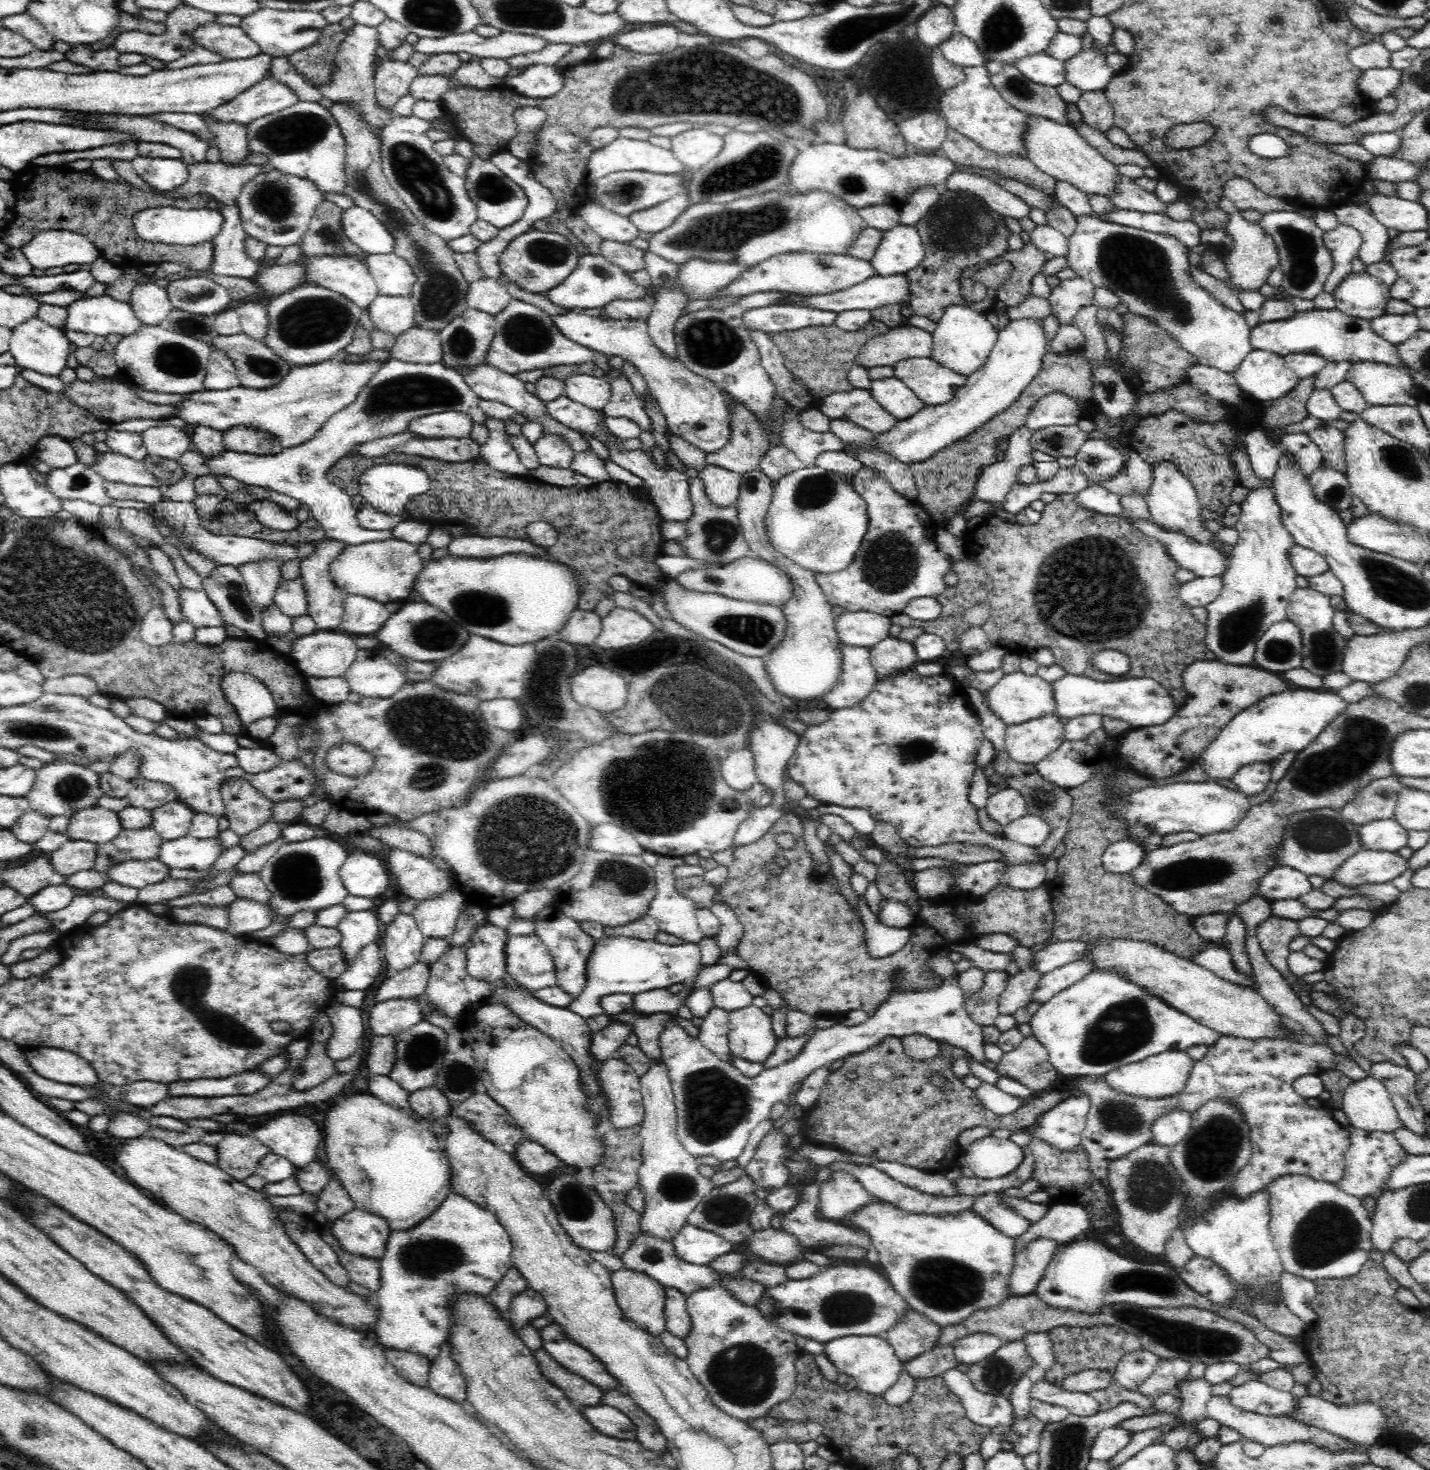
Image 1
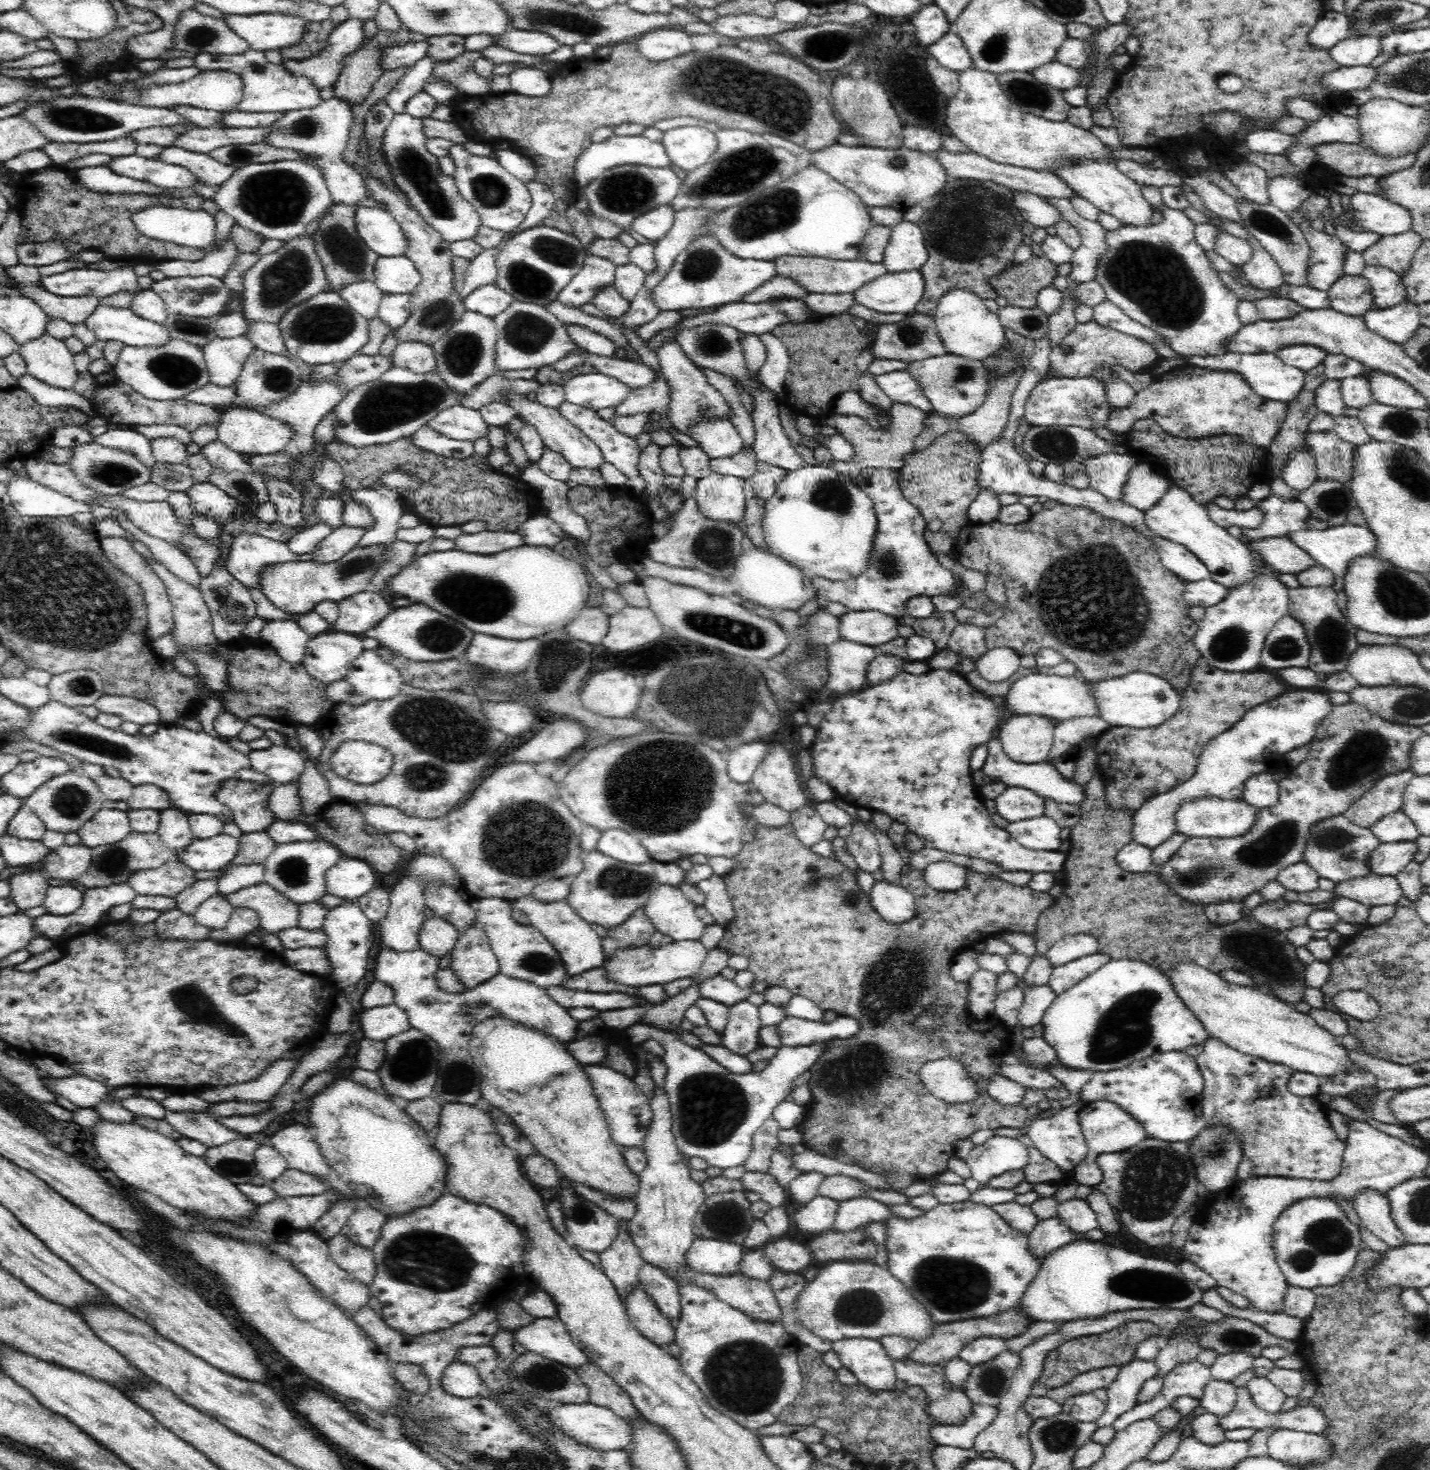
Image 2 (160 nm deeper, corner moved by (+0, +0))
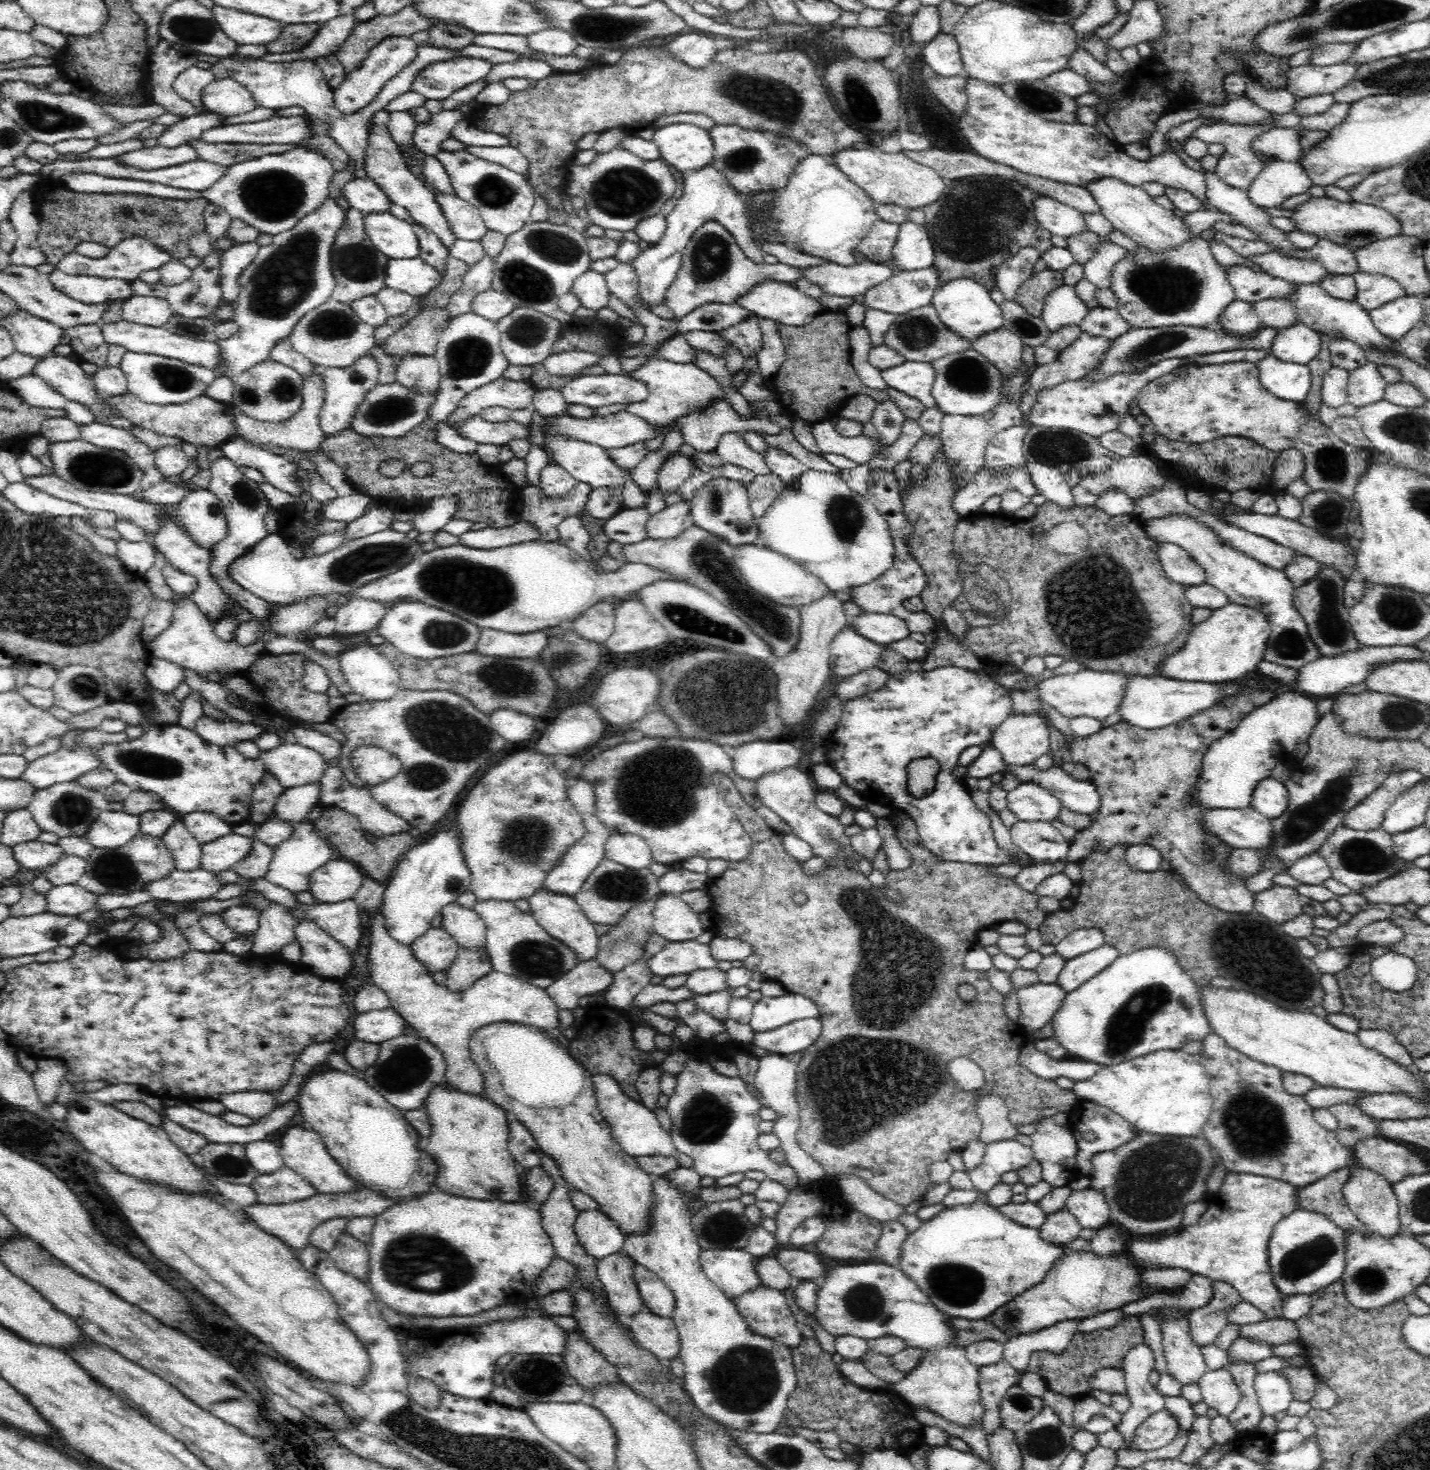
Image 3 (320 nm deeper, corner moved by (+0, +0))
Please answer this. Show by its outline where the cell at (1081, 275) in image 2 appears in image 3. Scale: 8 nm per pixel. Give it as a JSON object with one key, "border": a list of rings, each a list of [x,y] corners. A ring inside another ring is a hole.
{"border":[[[1108,241],[1097,248],[1096,254],[1084,267],[1084,276],[1098,289],[1111,289],[1111,274],[1119,260],[1126,256],[1126,249]]]}

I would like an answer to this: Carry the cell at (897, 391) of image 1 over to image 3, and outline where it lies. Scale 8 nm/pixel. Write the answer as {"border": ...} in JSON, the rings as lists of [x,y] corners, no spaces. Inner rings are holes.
{"border":[[[906,360],[898,366],[882,370],[881,375],[890,388],[917,398],[925,408],[937,406],[932,394],[936,373],[930,362]]]}

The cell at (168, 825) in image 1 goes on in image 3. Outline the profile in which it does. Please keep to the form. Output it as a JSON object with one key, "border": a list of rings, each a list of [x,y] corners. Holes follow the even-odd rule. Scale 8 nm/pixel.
{"border":[[[181,820],[172,824],[162,839],[172,855],[176,869],[180,871],[202,869],[202,844],[188,832]]]}

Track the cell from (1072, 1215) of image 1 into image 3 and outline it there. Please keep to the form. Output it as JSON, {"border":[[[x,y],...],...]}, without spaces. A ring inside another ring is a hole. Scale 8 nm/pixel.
{"border":[[[1095,1188],[1073,1191],[1065,1207],[1078,1219],[1082,1228],[1098,1230],[1113,1223],[1106,1197]]]}

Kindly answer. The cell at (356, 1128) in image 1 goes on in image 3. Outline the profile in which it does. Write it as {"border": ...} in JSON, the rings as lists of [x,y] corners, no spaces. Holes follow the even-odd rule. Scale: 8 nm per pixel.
{"border":[[[314,1067],[302,1083],[295,1100],[299,1114],[304,1118],[304,1125],[323,1138],[328,1153],[332,1154],[344,1172],[362,1187],[371,1188],[388,1198],[406,1201],[410,1194],[424,1194],[434,1186],[438,1168],[432,1158],[420,1150],[424,1142],[420,1142],[414,1127],[404,1119],[403,1112],[370,1088],[362,1077],[332,1068],[322,1070]]]}

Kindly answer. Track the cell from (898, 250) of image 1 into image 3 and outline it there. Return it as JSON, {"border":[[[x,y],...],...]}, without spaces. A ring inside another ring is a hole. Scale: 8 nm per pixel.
{"border":[[[912,221],[903,222],[899,226],[892,257],[901,270],[917,271],[932,267],[935,250],[927,228]]]}

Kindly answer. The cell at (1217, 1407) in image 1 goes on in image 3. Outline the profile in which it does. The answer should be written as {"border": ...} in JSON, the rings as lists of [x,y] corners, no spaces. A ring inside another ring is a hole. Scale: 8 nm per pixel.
{"border":[[[1228,1368],[1204,1372],[1198,1383],[1203,1400],[1209,1408],[1227,1417],[1234,1412],[1241,1394]]]}

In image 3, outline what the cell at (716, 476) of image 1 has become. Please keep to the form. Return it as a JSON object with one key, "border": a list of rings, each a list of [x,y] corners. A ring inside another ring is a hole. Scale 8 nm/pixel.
{"border":[[[715,476],[696,491],[689,503],[688,523],[718,536],[730,547],[742,548],[742,544],[752,544],[758,538],[759,523],[753,515],[747,487],[742,483]]]}

